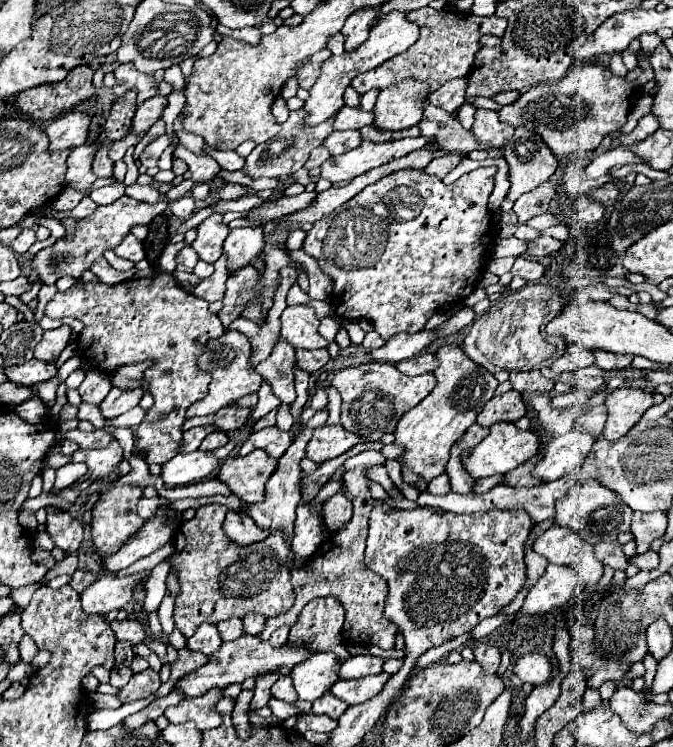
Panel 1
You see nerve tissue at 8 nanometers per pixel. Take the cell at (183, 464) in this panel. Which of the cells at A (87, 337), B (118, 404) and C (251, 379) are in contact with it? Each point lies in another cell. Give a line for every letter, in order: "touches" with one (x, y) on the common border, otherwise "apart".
A: touches (169, 458)
B: apart
C: apart

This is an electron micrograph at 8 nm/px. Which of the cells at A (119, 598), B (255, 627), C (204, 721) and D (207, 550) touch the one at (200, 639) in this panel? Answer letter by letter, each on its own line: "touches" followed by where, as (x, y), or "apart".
A: apart
B: apart
C: apart
D: touches (200, 625)

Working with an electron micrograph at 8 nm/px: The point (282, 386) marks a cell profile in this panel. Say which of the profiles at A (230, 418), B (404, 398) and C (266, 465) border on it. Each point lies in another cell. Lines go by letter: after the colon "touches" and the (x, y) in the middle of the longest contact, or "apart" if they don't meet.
A: apart
B: apart
C: apart

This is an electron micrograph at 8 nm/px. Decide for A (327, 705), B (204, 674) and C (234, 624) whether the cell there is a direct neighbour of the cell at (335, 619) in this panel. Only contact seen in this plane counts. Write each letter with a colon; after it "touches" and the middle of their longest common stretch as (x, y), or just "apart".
A: apart
B: touches (300, 644)
C: apart

